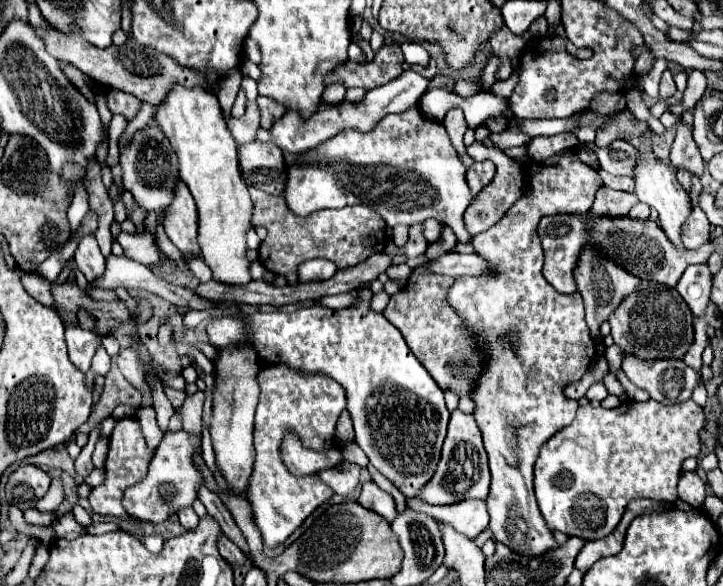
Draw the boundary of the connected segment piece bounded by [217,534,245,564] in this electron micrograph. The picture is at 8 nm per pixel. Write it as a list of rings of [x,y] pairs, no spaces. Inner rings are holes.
[[[221,534],[221,540],[217,540],[217,548],[227,562],[239,562],[239,564],[245,562],[245,554],[225,534]]]

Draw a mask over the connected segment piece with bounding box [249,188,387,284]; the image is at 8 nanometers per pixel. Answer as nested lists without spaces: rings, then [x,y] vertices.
[[[249,188],[253,200],[253,226],[267,228],[267,238],[259,246],[259,260],[265,268],[285,274],[291,284],[297,282],[297,266],[311,258],[327,258],[337,264],[337,270],[357,266],[371,254],[385,250],[385,220],[365,206],[345,206],[339,210],[319,210],[311,216],[295,216],[281,196],[271,196],[259,188]]]

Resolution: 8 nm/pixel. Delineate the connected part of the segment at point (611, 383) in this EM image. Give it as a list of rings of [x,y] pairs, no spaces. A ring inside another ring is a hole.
[[[607,372],[605,374],[605,378],[603,378],[603,384],[605,384],[605,388],[609,390],[609,394],[615,394],[615,396],[621,396],[621,394],[625,394],[623,392],[623,386],[619,384],[619,380],[611,374],[611,372]]]

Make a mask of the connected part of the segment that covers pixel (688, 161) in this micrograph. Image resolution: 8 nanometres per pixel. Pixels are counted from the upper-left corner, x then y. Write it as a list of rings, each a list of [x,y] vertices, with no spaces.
[[[683,118],[677,124],[677,136],[675,136],[675,142],[671,146],[669,160],[675,168],[683,168],[683,170],[691,172],[693,176],[701,178],[705,172],[705,162],[703,162],[699,148],[691,136],[691,128],[685,124]]]

